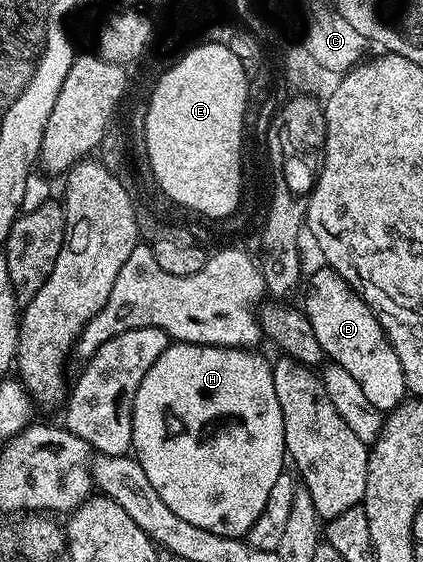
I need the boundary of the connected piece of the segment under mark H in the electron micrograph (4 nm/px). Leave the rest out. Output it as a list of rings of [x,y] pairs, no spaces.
[[[175,341],[148,368],[144,380],[140,380],[140,388],[136,388],[136,396],[132,400],[132,443],[133,453],[138,463],[144,468],[144,476],[148,476],[149,483],[180,516],[180,520],[188,520],[188,524],[196,524],[196,528],[204,528],[208,532],[216,532],[216,536],[225,538],[245,539],[246,533],[256,524],[256,520],[264,512],[264,504],[268,504],[268,492],[272,492],[272,484],[276,484],[276,476],[284,473],[285,462],[288,462],[286,441],[284,440],[284,416],[280,412],[280,400],[276,400],[274,387],[274,372],[271,363],[265,362],[260,355],[254,354],[253,349],[236,346],[201,346],[195,342]]]

